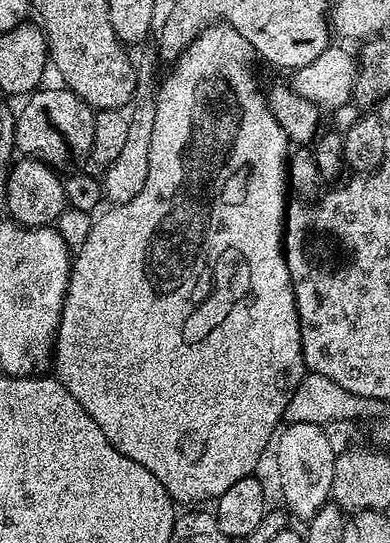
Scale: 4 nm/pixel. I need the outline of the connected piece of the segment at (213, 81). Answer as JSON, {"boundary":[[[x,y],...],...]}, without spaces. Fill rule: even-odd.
{"boundary":[[[210,23],[182,51],[181,56],[172,62],[170,69],[173,70],[166,77],[164,74],[163,80],[156,90],[155,129],[151,134],[150,169],[147,171],[147,181],[144,183],[139,195],[136,195],[130,202],[125,202],[122,205],[113,205],[107,208],[109,210],[102,217],[98,216],[91,227],[91,235],[87,235],[87,239],[80,249],[76,250],[75,256],[71,261],[69,286],[63,303],[63,315],[57,328],[57,343],[51,362],[52,368],[54,370],[57,368],[55,370],[57,380],[63,383],[63,387],[67,387],[67,391],[71,391],[71,395],[75,395],[75,399],[79,399],[79,407],[83,407],[83,411],[87,411],[87,415],[91,415],[91,419],[95,419],[95,423],[99,423],[99,431],[103,431],[103,435],[107,435],[107,439],[115,448],[123,455],[127,455],[127,459],[135,459],[135,463],[139,463],[139,467],[147,467],[147,471],[151,471],[151,475],[155,475],[155,479],[159,479],[159,483],[163,483],[163,487],[169,492],[174,502],[181,504],[182,501],[185,507],[200,506],[197,505],[200,501],[216,502],[217,498],[223,495],[223,491],[227,491],[227,487],[232,487],[234,483],[239,483],[239,479],[254,476],[254,469],[259,463],[259,457],[273,441],[287,411],[287,403],[291,403],[291,395],[295,395],[295,387],[299,387],[299,383],[305,378],[307,372],[303,351],[301,350],[301,324],[297,314],[291,275],[287,271],[287,263],[285,262],[285,211],[287,208],[285,191],[287,192],[287,162],[289,160],[291,142],[285,136],[283,127],[279,127],[275,115],[271,115],[263,89],[261,93],[260,87],[257,86],[257,77],[253,74],[252,69],[253,61],[255,62],[253,48],[247,43],[247,39],[243,39],[243,35],[239,35],[239,31],[235,31],[227,23]]]}

